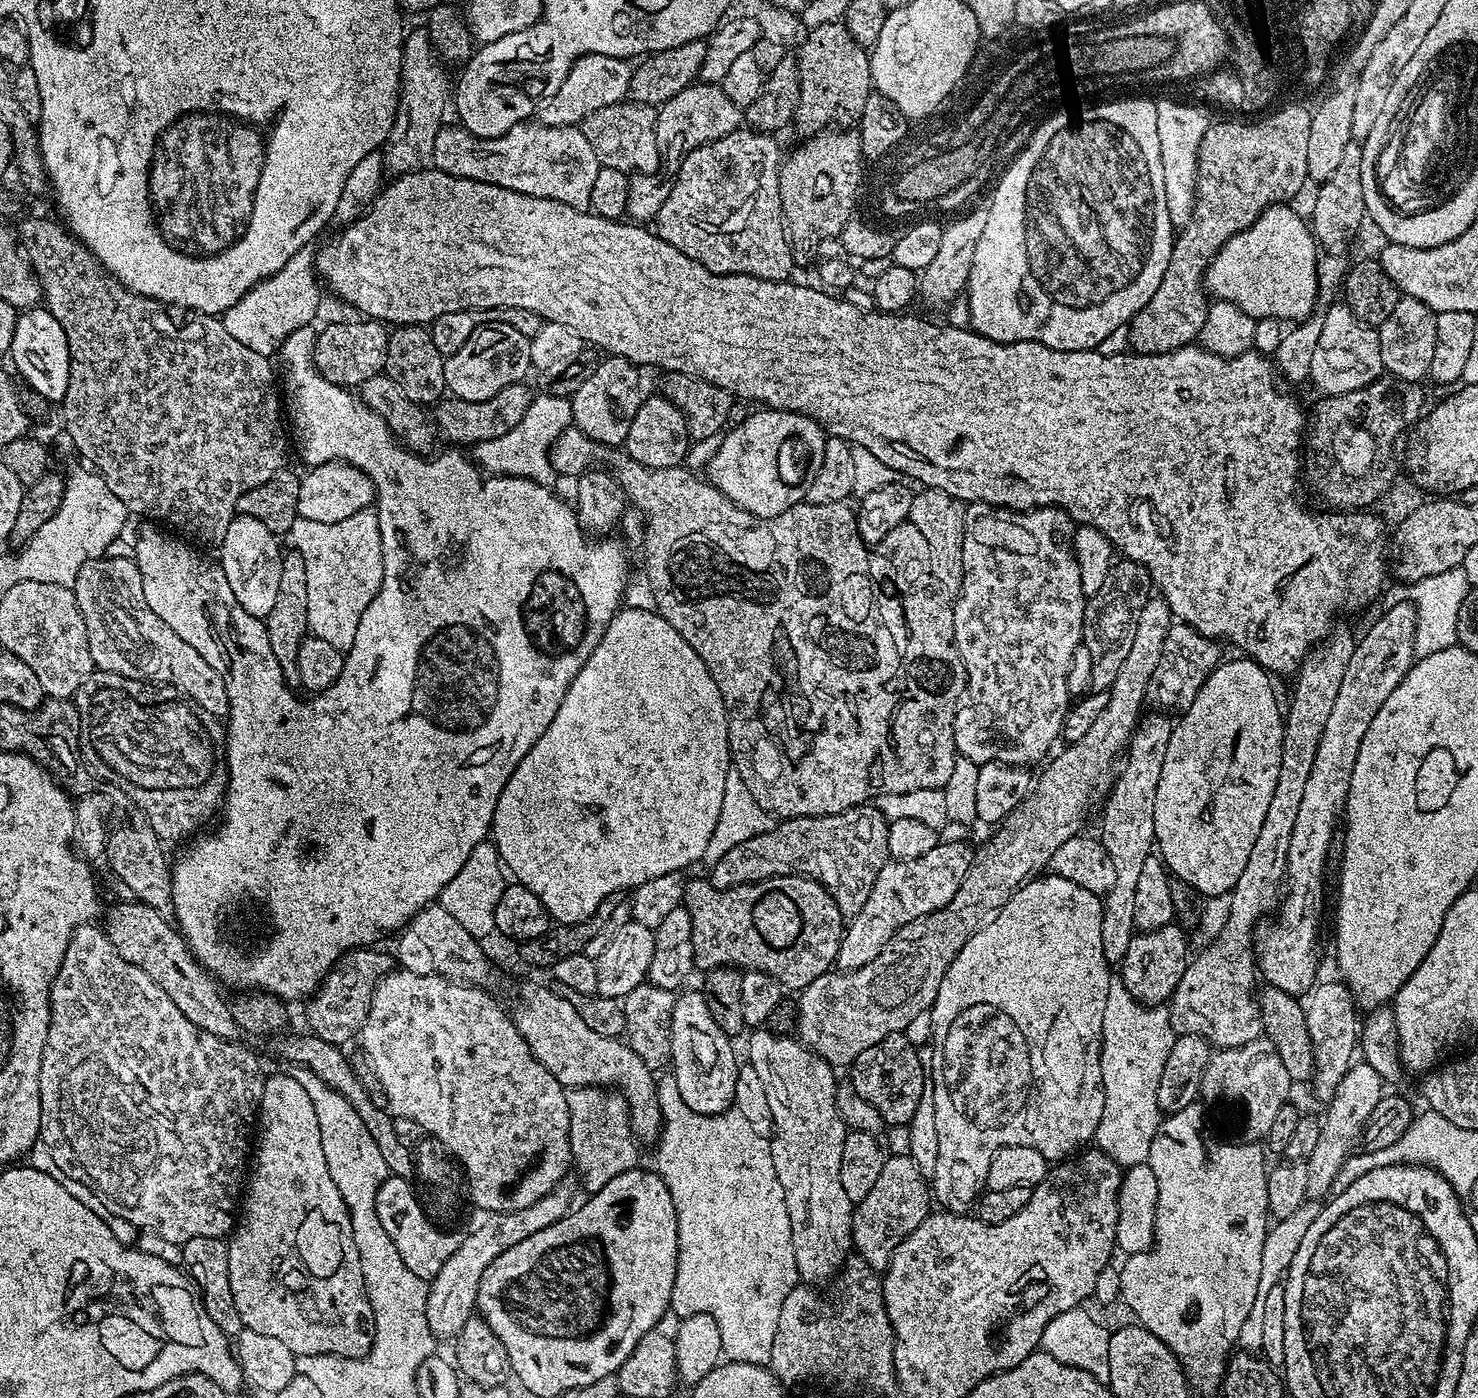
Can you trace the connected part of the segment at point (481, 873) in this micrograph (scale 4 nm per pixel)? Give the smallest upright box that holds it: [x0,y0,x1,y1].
[438,842,506,938]

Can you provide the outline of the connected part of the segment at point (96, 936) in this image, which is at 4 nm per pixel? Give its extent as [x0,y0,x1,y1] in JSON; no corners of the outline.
[38,922,266,1246]

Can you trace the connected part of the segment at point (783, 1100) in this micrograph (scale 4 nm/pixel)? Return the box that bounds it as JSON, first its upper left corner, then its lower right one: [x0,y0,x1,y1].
[747,1030,854,1286]

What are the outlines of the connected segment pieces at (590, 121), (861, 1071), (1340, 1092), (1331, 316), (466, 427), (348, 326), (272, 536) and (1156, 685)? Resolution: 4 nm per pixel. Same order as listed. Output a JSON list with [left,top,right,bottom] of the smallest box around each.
[[580,100,660,175],[850,1032,926,1126],[1305,1062,1386,1197],[1310,302,1385,396],[434,382,534,446],[312,318,389,390],[218,515,284,617],[1147,622,1222,710]]

